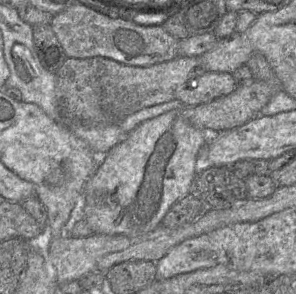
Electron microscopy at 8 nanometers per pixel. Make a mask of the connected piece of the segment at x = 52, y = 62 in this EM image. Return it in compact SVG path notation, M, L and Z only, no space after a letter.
M50 25L32 26L35 51L42 66L56 74L68 58Z

